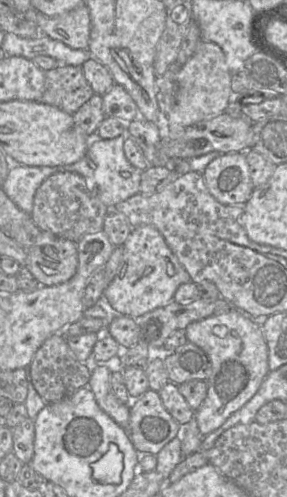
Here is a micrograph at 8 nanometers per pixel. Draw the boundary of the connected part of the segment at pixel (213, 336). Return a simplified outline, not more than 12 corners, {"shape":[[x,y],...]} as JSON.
{"shape":[[232,308],[186,327],[211,364],[202,436],[268,375],[261,321]]}

